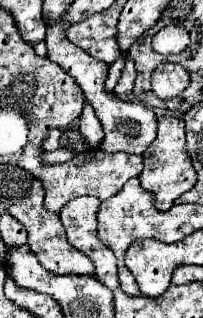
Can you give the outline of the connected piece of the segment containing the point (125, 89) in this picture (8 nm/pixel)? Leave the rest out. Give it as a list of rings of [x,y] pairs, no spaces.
[[[125,54],[125,60],[127,60],[125,62],[125,70],[123,70],[123,74],[121,74],[121,78],[119,78],[119,82],[117,82],[115,90],[113,90],[117,96],[129,94],[133,90],[133,82],[135,82],[135,64],[129,58],[129,54]]]

